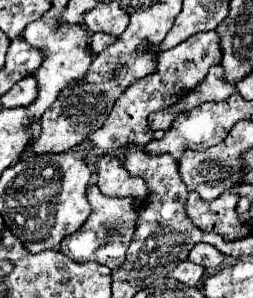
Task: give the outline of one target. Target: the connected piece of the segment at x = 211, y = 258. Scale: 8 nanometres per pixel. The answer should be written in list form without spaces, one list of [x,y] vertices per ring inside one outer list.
[[[198,244],[198,246],[192,248],[192,252],[190,252],[188,258],[194,264],[202,266],[202,268],[218,268],[222,264],[224,256],[214,246],[210,246],[210,244]]]

